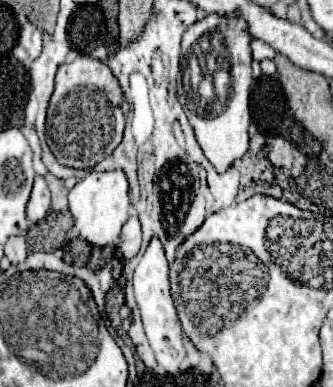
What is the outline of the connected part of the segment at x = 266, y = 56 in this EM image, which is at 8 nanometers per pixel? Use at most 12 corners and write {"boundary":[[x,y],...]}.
{"boundary":[[253,40],[253,60],[273,60],[275,50],[261,40]]}

